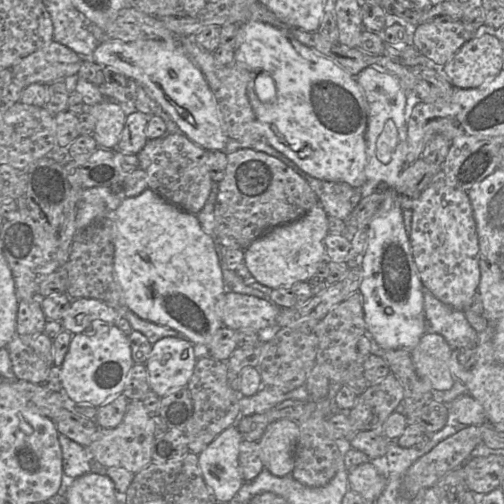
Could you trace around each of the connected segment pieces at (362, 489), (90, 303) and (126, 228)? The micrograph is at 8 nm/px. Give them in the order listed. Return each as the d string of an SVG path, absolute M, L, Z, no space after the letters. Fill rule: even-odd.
M366 462L349 470L349 489L359 493L370 502L375 502L386 486L386 478L372 462Z
M77 298L72 299L68 311L60 322L63 329L71 334L76 334L88 330L96 322L116 325L120 316L121 310L111 307L100 300Z
M148 187L137 196L123 197L119 206L107 217L112 220L114 271L121 287L123 306L141 319L178 331L192 344L207 346L223 326L227 288L215 243L203 231L197 216L173 205Z

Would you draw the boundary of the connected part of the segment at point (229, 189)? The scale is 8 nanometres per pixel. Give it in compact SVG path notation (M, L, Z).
M252 149L227 154L225 175L218 185L214 207L216 237L227 248L245 250L268 230L294 222L319 204L303 177L281 160Z

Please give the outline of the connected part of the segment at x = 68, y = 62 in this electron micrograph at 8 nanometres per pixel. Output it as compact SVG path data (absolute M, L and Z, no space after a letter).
M52 41L11 68L12 81L22 89L33 83L49 85L77 76L83 58L68 47Z

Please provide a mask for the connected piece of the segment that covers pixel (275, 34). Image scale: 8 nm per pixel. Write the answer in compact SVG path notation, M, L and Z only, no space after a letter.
M247 21L239 24L236 38L235 60L245 64L250 72L250 80L247 85L247 95L255 113L256 119L262 126L263 139L273 148L294 162L301 170L320 180L345 182L357 188L361 188L366 182L366 129L368 123L367 103L364 94L355 77L340 67L330 58L323 57L313 49L299 42L290 33L291 29L280 29L260 21Z

